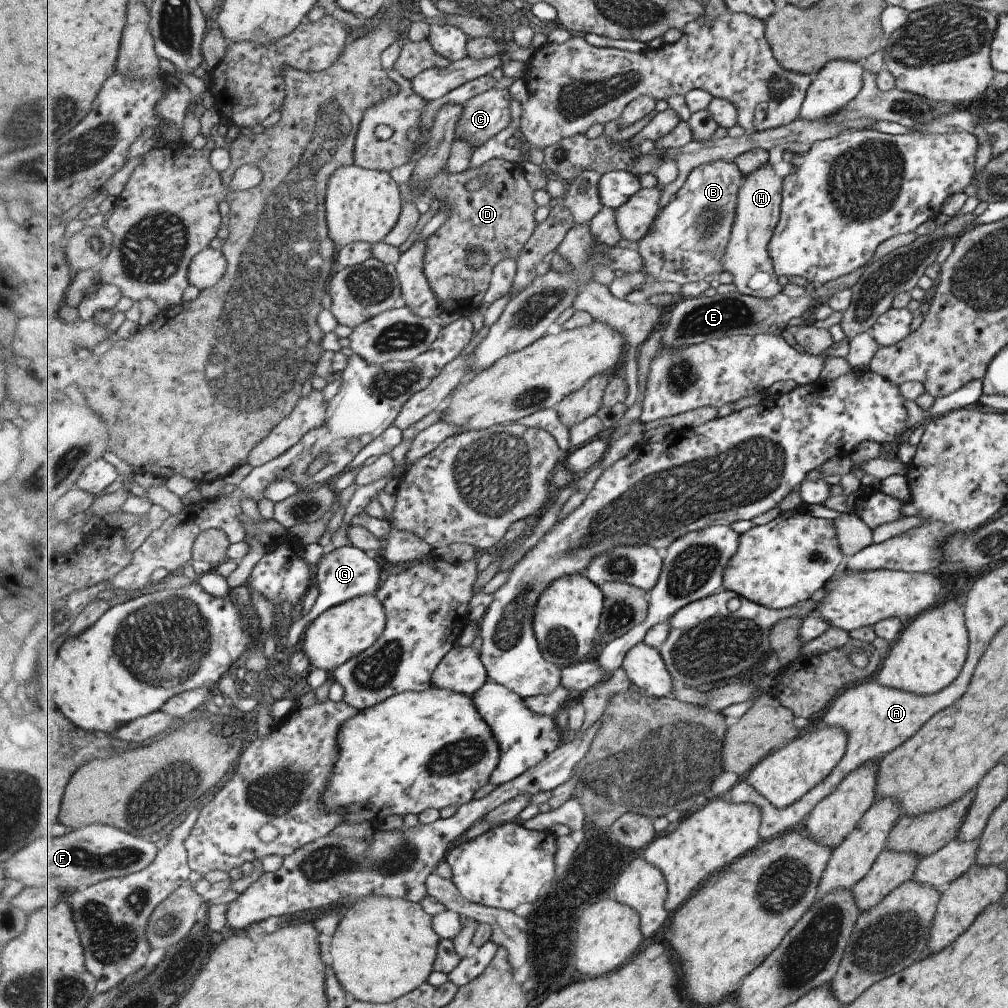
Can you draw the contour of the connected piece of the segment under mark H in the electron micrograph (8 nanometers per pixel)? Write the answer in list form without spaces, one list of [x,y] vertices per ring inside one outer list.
[[[767,161],[756,168],[755,172],[746,175],[740,188],[736,224],[732,230],[732,240],[725,248],[727,252],[723,260],[723,271],[734,277],[732,283],[743,294],[766,299],[783,293],[783,286],[779,284],[768,246],[780,221],[784,179],[775,172],[771,162]]]

